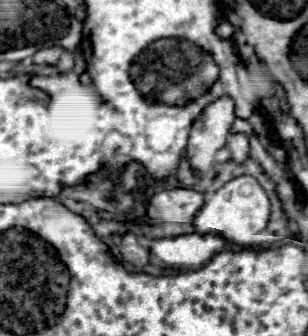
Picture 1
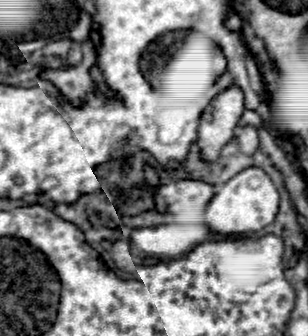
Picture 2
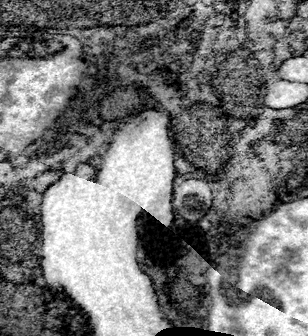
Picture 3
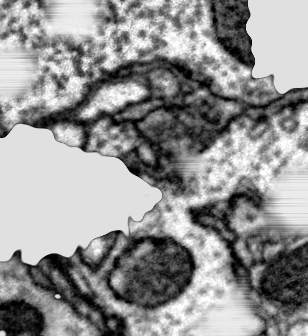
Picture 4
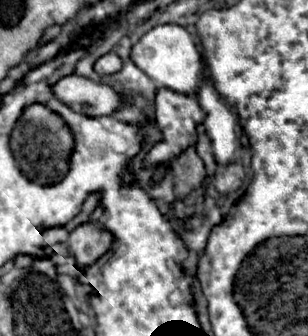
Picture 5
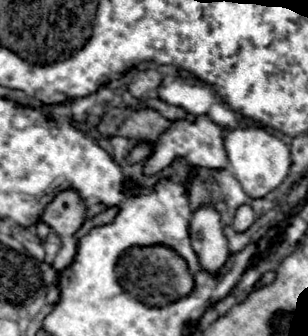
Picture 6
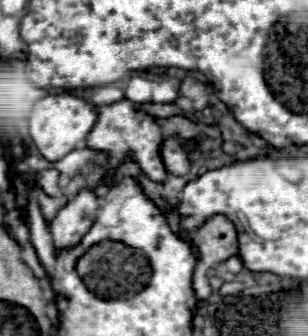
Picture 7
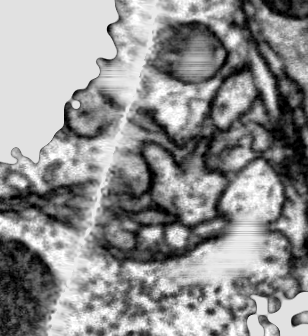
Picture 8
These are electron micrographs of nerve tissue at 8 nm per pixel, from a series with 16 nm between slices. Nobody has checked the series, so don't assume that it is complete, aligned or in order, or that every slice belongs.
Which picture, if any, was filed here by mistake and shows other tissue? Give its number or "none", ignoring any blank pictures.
3

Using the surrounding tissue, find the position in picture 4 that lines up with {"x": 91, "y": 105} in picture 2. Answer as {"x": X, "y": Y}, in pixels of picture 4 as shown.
{"x": 225, "y": 203}

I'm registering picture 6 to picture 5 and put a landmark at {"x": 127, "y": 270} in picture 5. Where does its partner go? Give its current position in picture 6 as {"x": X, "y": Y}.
{"x": 41, "y": 173}

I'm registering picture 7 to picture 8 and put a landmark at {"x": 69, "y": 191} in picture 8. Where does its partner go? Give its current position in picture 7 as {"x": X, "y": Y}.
{"x": 239, "y": 160}

